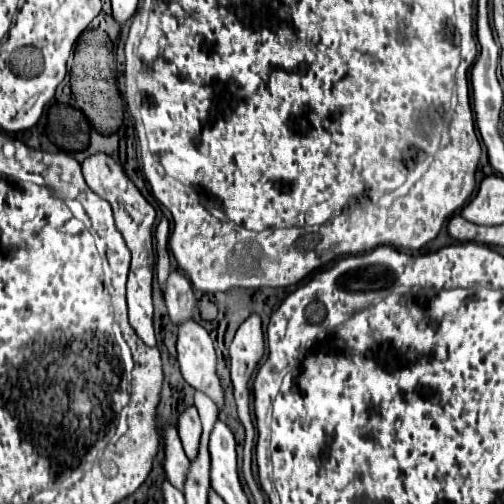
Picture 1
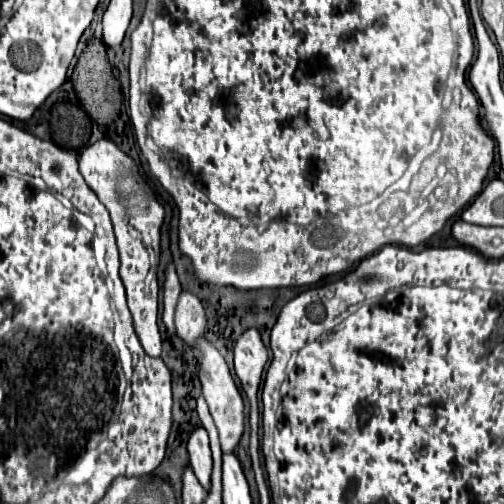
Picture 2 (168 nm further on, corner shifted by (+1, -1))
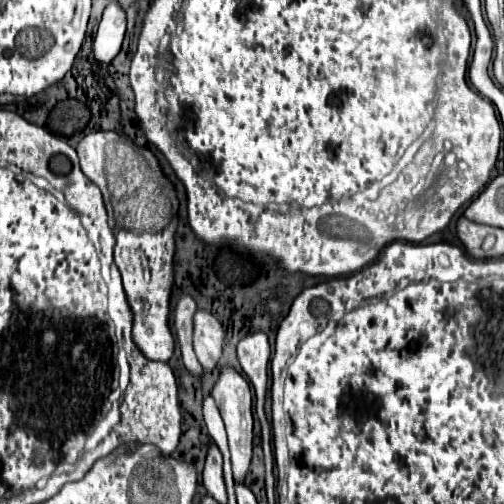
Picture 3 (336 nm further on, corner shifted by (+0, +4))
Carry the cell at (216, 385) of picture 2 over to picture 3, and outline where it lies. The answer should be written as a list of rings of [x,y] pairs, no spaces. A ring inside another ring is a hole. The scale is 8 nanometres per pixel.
[[[221,367],[219,381],[213,387],[213,399],[221,411],[221,417],[227,427],[229,435],[229,449],[231,449],[231,463],[233,463],[233,477],[237,483],[243,483],[249,471],[249,463],[253,457],[253,413],[251,413],[251,387],[249,383],[231,367]]]

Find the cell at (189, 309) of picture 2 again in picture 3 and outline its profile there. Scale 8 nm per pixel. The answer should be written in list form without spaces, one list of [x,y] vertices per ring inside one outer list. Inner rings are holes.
[[[197,311],[193,347],[205,371],[213,371],[217,367],[223,353],[223,339],[225,339],[225,331],[221,323],[211,313]]]

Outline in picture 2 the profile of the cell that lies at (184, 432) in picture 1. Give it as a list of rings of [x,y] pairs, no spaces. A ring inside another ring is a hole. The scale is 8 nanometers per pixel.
[[[198,426],[188,438],[188,456],[190,466],[204,488],[210,488],[210,472],[212,472],[212,454],[208,446],[208,434],[202,426]]]

